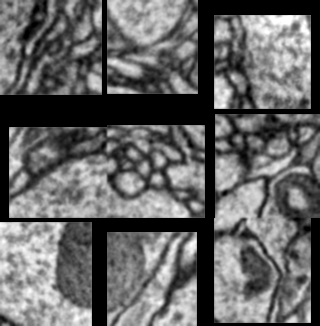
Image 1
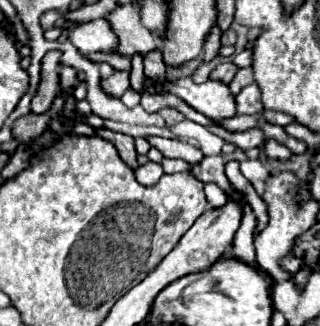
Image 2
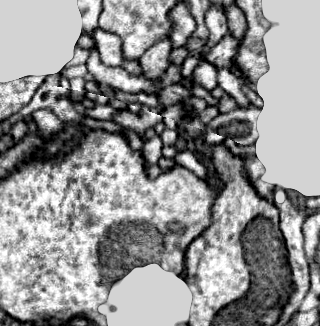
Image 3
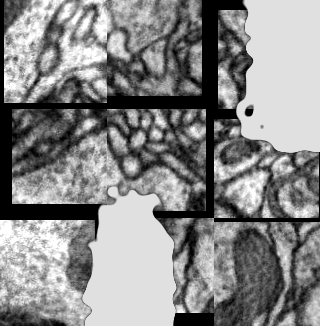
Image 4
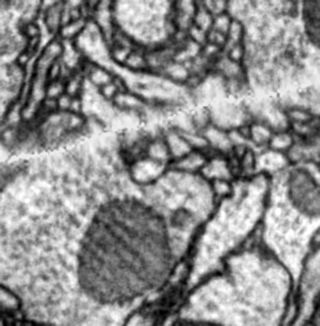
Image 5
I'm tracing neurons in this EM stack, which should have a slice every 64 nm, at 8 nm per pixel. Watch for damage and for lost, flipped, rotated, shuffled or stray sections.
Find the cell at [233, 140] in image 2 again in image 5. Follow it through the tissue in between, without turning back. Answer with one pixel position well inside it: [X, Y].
[261, 134]

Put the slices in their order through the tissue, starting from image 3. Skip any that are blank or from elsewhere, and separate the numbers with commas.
3, 4, 1, 5, 2

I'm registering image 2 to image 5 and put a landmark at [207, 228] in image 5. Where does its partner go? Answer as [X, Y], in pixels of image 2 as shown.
[196, 226]

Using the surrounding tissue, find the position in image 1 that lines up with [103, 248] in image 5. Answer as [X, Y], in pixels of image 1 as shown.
[77, 254]

